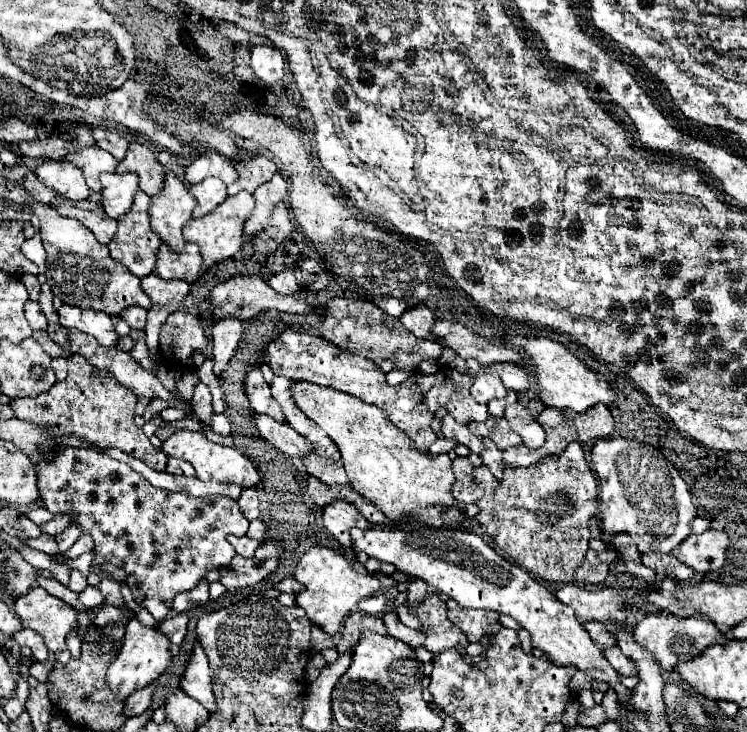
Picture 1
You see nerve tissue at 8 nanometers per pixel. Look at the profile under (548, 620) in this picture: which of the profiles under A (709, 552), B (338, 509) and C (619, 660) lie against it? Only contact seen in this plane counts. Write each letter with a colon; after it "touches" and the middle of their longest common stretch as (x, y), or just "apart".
A: apart
B: touches (350, 536)
C: touches (610, 663)

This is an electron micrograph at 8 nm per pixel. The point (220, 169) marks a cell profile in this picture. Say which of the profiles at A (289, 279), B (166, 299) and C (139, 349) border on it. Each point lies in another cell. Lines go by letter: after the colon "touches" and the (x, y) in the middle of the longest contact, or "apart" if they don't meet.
A: apart
B: apart
C: apart

